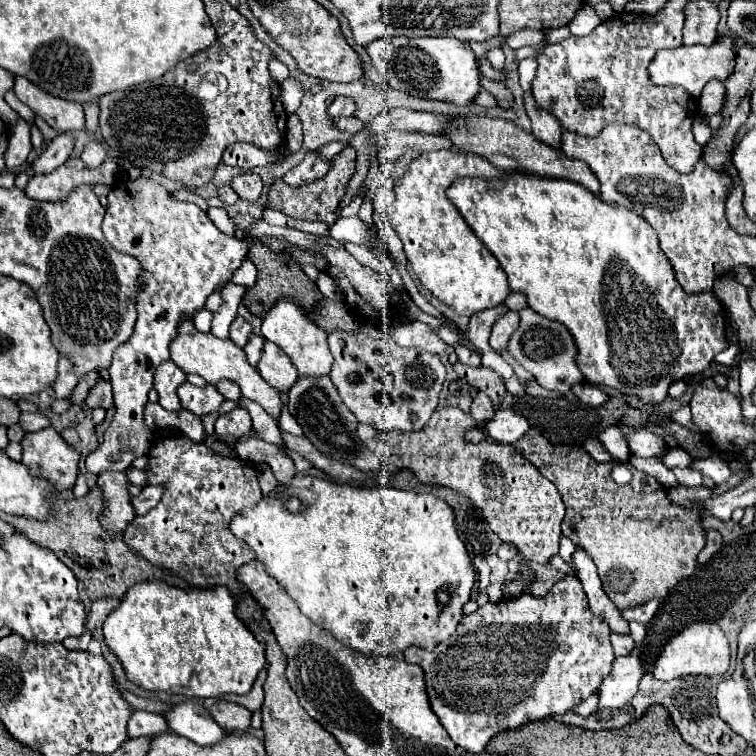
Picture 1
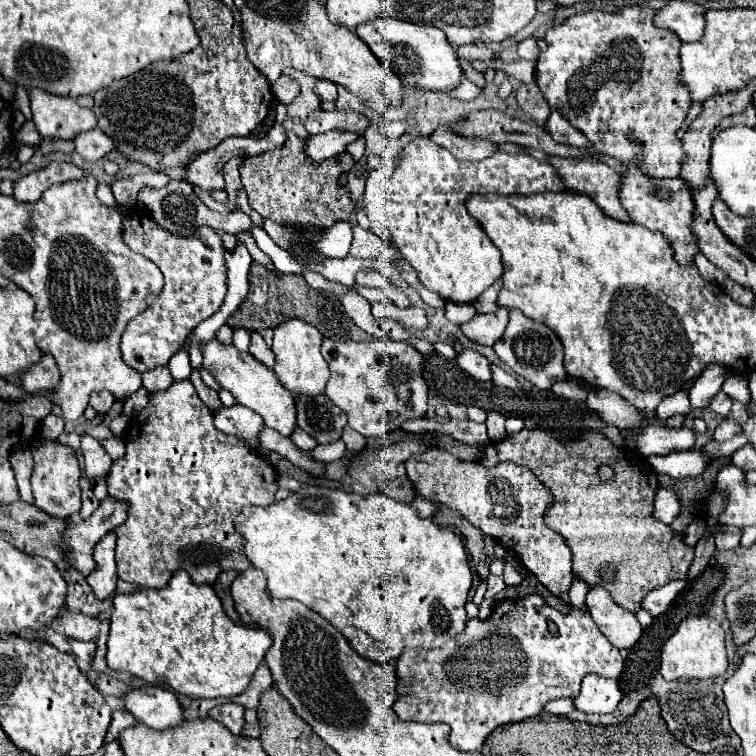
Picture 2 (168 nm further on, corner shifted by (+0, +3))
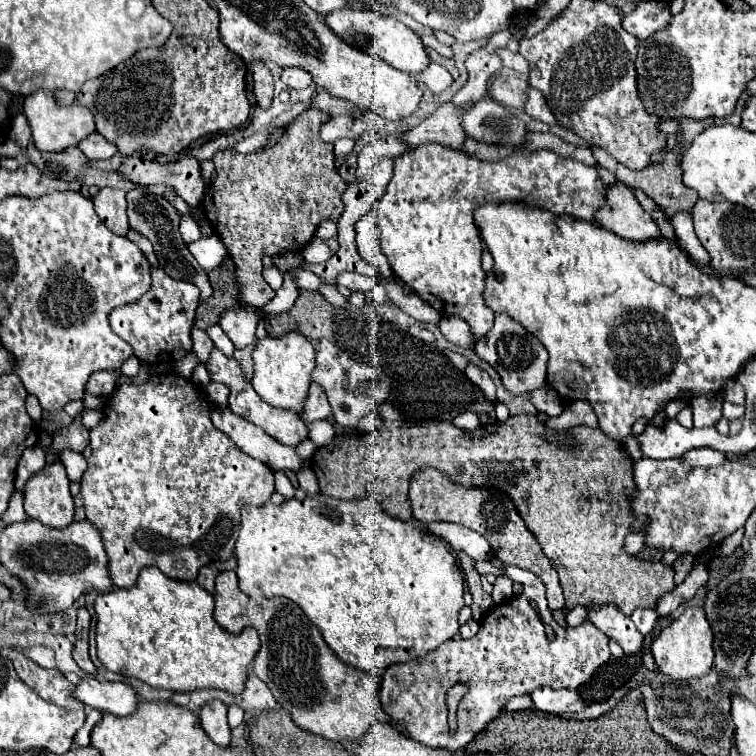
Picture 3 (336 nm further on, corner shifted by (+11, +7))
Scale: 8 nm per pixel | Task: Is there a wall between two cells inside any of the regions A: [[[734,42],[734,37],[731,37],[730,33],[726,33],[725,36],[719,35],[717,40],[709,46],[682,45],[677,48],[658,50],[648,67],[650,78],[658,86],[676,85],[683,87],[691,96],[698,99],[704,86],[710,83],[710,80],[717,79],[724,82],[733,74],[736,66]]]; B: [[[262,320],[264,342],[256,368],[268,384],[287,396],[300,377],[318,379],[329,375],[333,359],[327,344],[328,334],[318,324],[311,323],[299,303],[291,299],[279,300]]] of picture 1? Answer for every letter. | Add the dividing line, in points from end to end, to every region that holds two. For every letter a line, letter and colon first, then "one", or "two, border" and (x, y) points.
A: one
B: two, border (264, 339), (274, 343), (286, 355), (300, 376)

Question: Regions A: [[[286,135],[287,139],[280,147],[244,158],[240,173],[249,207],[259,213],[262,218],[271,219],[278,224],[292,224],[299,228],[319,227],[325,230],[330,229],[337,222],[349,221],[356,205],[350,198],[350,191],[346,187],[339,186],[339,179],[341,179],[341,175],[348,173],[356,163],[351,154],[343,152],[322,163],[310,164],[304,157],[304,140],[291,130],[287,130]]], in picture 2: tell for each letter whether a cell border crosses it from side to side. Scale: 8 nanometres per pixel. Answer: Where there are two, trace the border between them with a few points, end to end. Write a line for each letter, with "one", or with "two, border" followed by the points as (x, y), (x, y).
A: one

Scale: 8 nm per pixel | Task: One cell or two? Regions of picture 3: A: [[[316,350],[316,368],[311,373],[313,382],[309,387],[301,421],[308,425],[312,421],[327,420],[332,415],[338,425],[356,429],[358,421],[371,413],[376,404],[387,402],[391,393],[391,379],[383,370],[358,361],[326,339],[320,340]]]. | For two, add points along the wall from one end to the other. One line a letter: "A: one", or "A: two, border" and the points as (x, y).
A: two, border (313, 382), (323, 389), (332, 414)

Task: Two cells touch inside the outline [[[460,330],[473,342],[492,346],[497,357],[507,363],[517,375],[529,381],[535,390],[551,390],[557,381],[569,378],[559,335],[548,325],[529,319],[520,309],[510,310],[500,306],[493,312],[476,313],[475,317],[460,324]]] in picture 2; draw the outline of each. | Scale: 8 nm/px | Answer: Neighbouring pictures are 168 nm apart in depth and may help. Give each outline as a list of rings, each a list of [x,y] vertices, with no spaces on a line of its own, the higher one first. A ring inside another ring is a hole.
[[[500,306],[493,312],[476,313],[475,317],[460,324],[460,330],[473,342],[495,345],[507,327],[509,312],[508,307]]]
[[[520,309],[510,310],[507,327],[492,348],[501,361],[507,363],[517,375],[529,381],[535,390],[551,390],[551,386],[557,381],[569,378],[559,335],[548,325],[529,319]]]

